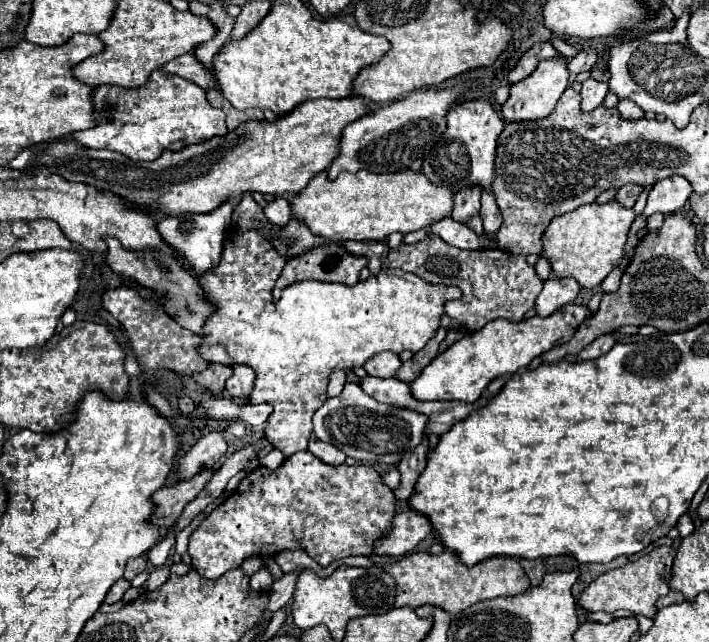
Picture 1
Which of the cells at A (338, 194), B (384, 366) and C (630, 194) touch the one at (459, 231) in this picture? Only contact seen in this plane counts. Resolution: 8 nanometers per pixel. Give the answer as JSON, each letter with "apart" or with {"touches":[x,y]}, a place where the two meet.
{"A":{"touches":[437,221]},"B":"apart","C":"apart"}

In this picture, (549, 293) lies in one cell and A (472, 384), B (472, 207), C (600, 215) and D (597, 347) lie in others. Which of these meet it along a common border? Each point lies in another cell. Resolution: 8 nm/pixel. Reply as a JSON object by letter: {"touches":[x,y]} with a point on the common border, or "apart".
{"A":{"touches":[554,311]},"B":"apart","C":{"touches":[569,277]},"D":"apart"}

